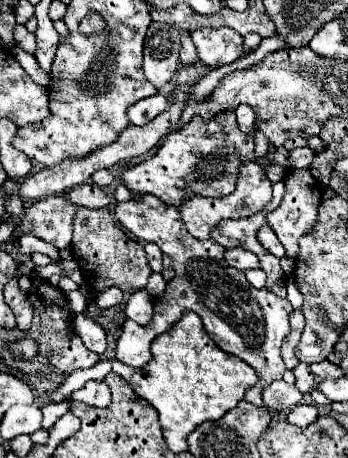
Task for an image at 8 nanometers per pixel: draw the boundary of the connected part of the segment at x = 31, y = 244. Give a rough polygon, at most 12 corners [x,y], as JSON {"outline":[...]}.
{"outline":[[35,233],[21,235],[19,259],[25,263],[31,251],[41,251],[53,261],[61,259],[59,249],[35,237]]}

